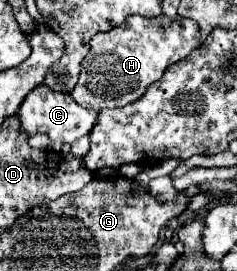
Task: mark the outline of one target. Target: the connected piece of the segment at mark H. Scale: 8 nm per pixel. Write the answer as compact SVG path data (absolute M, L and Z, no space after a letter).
M129 16L121 26L99 32L91 38L89 54L81 62L81 76L71 90L73 100L89 110L121 108L145 94L145 90L157 82L165 68L187 58L197 46L197 24L187 18L169 20L167 16L141 18Z

